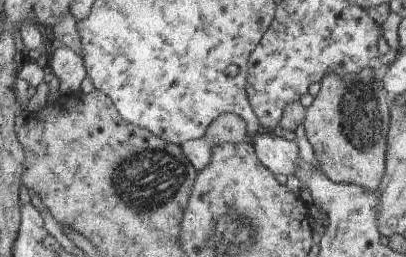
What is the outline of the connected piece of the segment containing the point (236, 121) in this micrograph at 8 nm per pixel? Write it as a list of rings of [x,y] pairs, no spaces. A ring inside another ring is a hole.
[[[236,113],[221,114],[207,130],[206,139],[213,145],[241,143],[248,134],[248,124]]]

